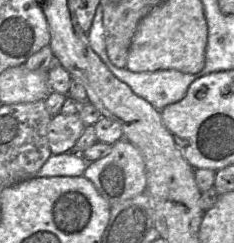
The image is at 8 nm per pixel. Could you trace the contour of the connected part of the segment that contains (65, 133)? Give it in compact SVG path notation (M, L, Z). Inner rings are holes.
M59 113L53 116L47 132L51 154L59 155L73 151L85 126L78 114Z

